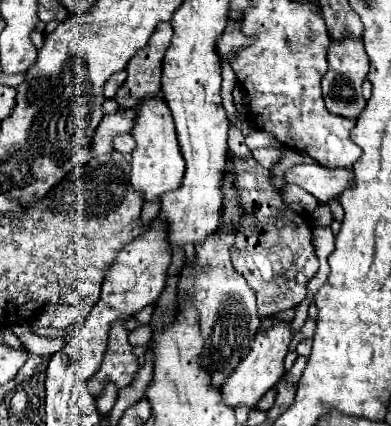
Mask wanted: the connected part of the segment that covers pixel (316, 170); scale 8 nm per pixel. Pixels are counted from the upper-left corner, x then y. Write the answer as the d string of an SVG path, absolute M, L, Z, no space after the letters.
M298 164L286 172L286 182L304 188L320 202L328 202L352 186L352 176L354 172L346 168L330 170L320 164Z

